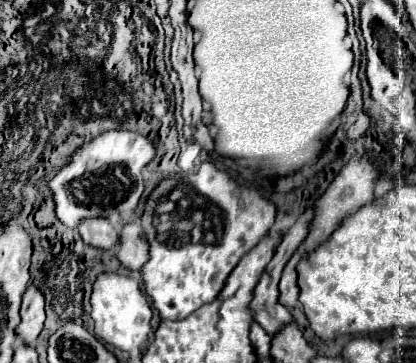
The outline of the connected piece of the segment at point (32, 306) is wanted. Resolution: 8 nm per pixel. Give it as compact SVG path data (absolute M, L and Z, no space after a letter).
M28 286L28 290L24 292L20 316L22 322L16 328L16 336L24 344L32 344L42 332L42 324L44 324L44 298L36 286Z

